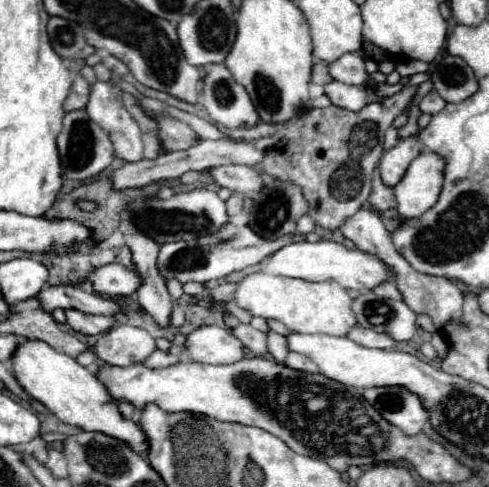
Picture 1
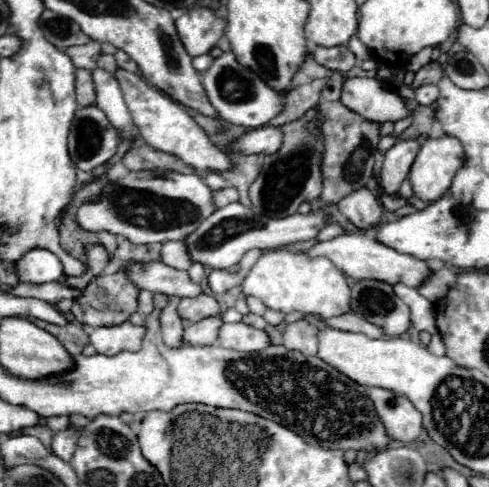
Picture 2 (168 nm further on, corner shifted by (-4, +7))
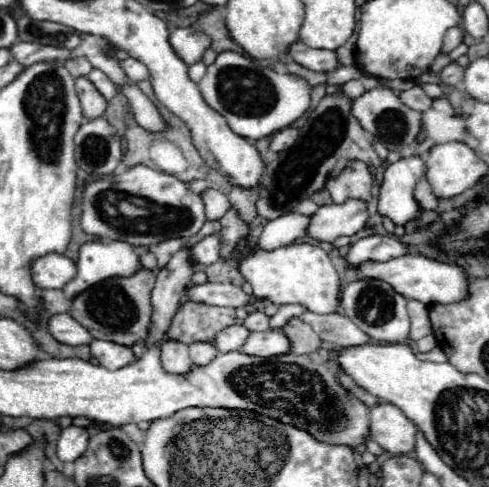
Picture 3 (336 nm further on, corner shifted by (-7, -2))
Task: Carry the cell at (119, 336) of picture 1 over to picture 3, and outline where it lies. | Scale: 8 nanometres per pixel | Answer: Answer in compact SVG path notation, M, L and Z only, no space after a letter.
M101 339L91 341L91 355L97 357L97 361L107 369L119 369L135 361L131 347L113 341L101 341Z

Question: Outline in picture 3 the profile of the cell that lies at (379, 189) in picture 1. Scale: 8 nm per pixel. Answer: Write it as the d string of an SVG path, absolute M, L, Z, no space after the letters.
M421 179L417 183L417 187L415 187L415 199L417 199L417 203L419 203L421 209L435 209L437 207L437 199L435 199L435 195L431 195L427 179Z

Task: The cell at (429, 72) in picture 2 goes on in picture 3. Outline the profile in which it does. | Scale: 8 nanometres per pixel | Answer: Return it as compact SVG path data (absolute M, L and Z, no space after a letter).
M449 63L447 67L443 67L443 71L439 73L439 79L445 87L457 87L463 79L463 67L459 67L457 63Z

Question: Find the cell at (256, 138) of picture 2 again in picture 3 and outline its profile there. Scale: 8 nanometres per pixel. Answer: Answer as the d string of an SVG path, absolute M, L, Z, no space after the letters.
M285 127L281 131L277 131L271 139L271 151L279 153L279 151L285 151L287 147L291 147L291 143L295 143L299 131L295 127Z

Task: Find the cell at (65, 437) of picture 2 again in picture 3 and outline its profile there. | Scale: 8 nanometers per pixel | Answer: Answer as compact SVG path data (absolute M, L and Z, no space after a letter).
M69 425L61 431L61 437L57 441L57 457L61 461L75 461L87 449L87 439L87 429Z

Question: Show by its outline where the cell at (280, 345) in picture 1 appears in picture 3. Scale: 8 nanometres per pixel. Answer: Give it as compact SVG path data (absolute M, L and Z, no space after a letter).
M305 311L301 317L307 325L313 327L313 331L323 339L333 343L335 347L351 347L351 345L363 345L369 343L369 335L359 331L351 319L347 319L341 313L335 315L315 315L311 311Z

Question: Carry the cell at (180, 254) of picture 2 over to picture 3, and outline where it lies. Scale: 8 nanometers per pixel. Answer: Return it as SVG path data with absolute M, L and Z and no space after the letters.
M213 233L209 237L205 237L203 241L195 243L189 249L189 261L193 267L209 267L219 259L219 235Z

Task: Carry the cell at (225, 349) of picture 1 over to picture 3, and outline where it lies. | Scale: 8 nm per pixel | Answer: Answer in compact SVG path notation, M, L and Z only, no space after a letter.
M281 331L251 333L239 351L247 355L257 355L257 357L273 357L273 355L289 353L289 343Z

